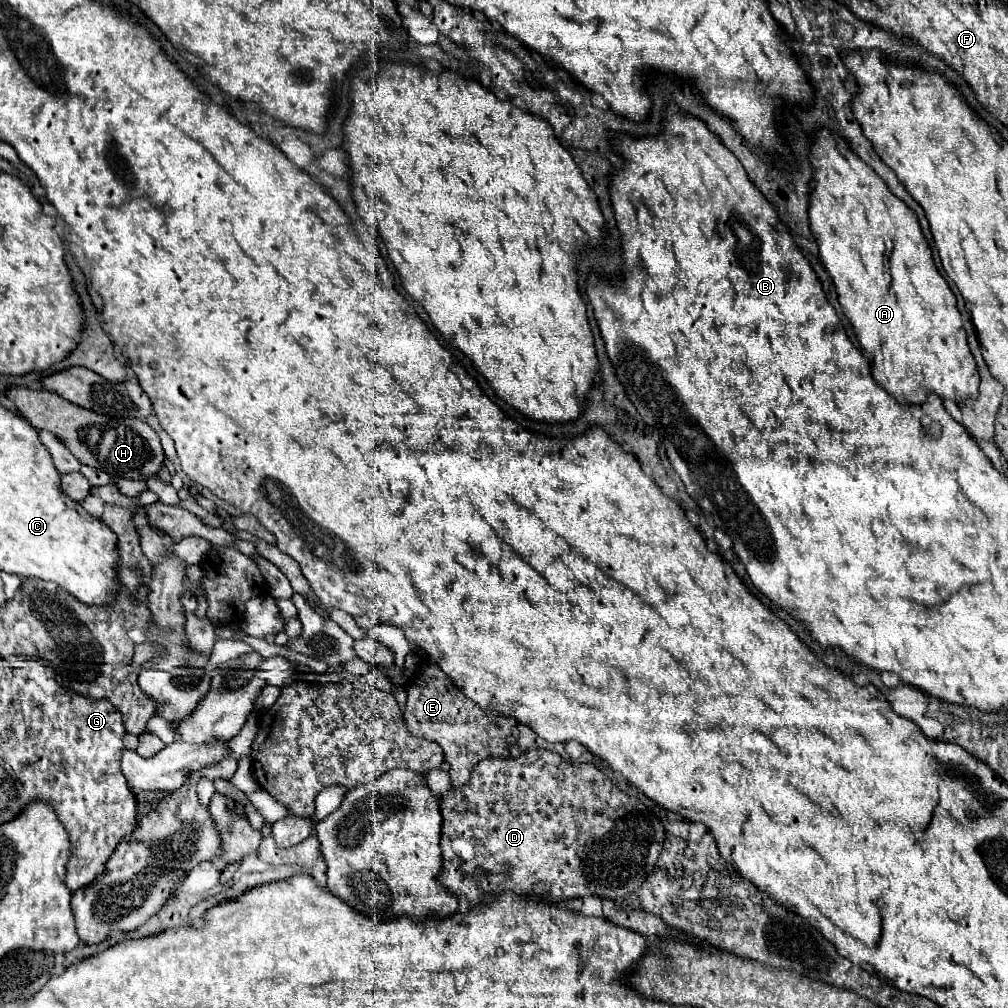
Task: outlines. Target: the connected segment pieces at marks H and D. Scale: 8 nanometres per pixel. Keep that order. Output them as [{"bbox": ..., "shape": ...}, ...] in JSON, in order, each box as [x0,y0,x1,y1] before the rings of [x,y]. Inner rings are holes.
[{"bbox":[6,386,164,480],"shape":[[[24,386],[6,388],[6,398],[20,410],[20,414],[32,424],[36,430],[48,430],[60,438],[60,442],[82,462],[92,468],[108,472],[112,478],[124,476],[132,480],[140,480],[152,476],[164,464],[164,452],[156,432],[140,420],[132,418],[106,418],[96,412],[82,410],[80,406],[70,404],[68,400],[52,394],[48,390],[34,390]]]},{"bbox":[442,750,666,906],"shape":[[[528,750],[522,752],[518,758],[500,760],[500,758],[486,758],[476,764],[470,784],[464,788],[452,788],[452,794],[442,796],[442,884],[452,890],[456,896],[464,896],[470,900],[470,906],[478,906],[482,902],[482,892],[504,892],[512,890],[516,894],[540,894],[550,900],[568,900],[568,898],[584,898],[584,896],[600,896],[600,898],[626,898],[628,894],[636,892],[646,876],[656,866],[656,860],[662,850],[662,842],[666,838],[664,824],[660,818],[638,798],[628,796],[626,792],[618,790],[606,774],[602,774],[594,764],[570,764],[560,758],[556,752],[548,750]]]}]

